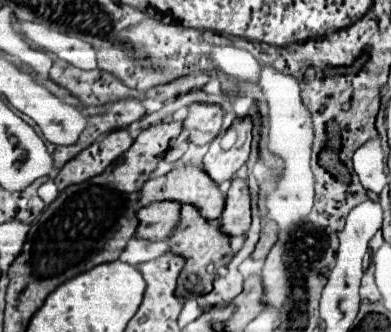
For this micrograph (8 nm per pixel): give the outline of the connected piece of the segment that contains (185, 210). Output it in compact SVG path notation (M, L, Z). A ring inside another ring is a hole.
M185 204L181 208L181 222L175 228L175 232L169 236L169 250L175 254L181 254L187 260L185 268L181 270L181 276L179 276L177 296L207 294L217 276L217 268L227 266L233 258L229 234L221 232L221 226L217 222L203 220L201 212L197 212L197 208L193 208L191 204Z

